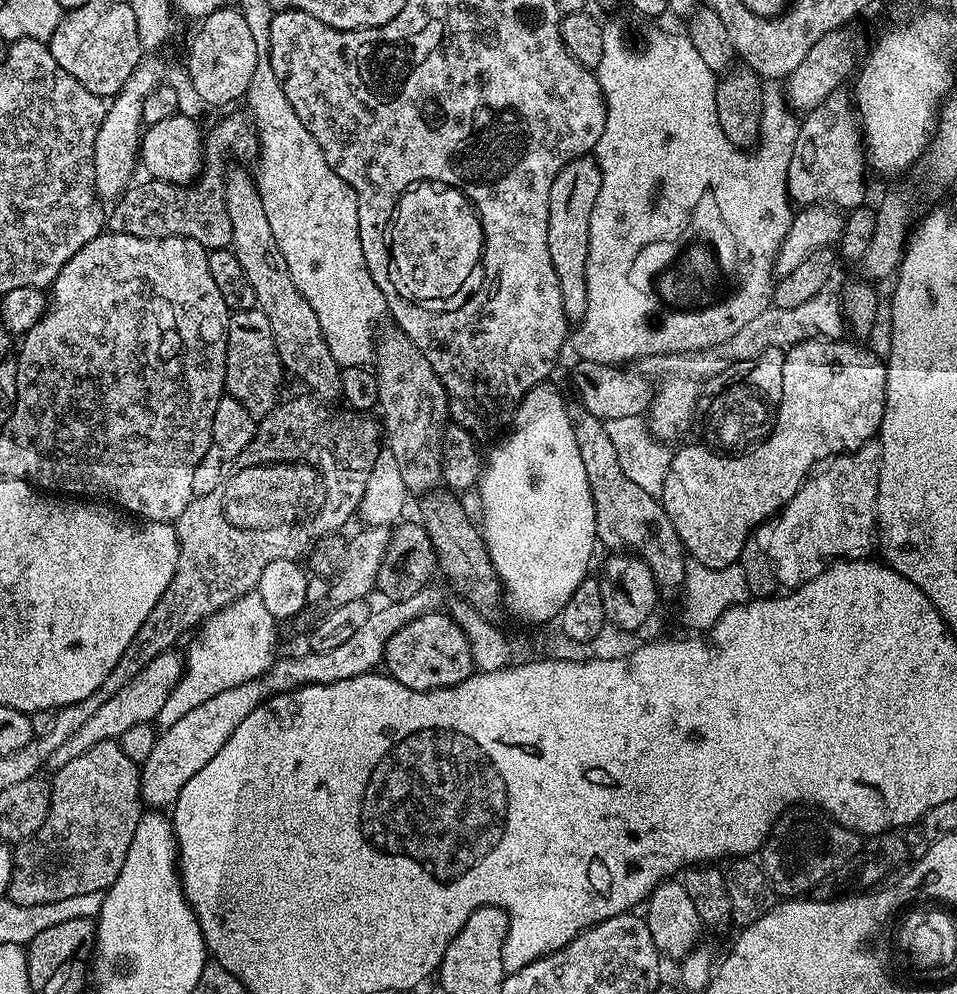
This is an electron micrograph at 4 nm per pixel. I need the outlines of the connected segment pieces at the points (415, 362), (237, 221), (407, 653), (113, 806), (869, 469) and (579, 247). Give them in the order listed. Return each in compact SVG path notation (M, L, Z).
M395 326L389 328L389 332L381 331L379 333L374 344L374 371L380 399L378 412L384 415L382 432L386 437L386 447L395 455L395 461L398 462L407 491L412 494L415 492L428 494L436 490L431 490L431 488L441 487L442 484L442 452L439 447L432 448L432 443L435 442L436 435L440 432L440 423L449 419L448 395L438 374L434 374L430 362L426 362L426 354L422 354L418 350L418 346L414 346L414 342L410 342L410 338L405 332L401 332Z
M229 171L224 178L224 201L232 235L230 247L242 265L250 287L254 289L256 307L262 310L262 314L266 314L270 322L274 346L285 373L292 375L293 372L317 401L339 401L341 367L334 362L325 344L318 318L314 310L310 310L310 302L302 298L298 286L294 286L294 278L290 278L290 266L286 266L286 258L282 258L282 250L278 250L278 242L274 242L274 234L270 234L270 222L266 218L266 209L262 206L262 198L253 177Z
M444 610L422 614L394 633L390 642L386 642L383 667L387 675L402 682L402 686L419 692L452 688L474 674L470 642Z
M114 740L98 742L98 746L86 750L86 754L78 754L74 762L66 762L66 766L55 769L53 776L56 777L50 780L52 801L48 817L35 836L15 849L7 899L18 906L42 906L42 902L74 898L74 894L94 894L107 890L118 878L122 862L126 862L134 830L142 815L140 770L141 765L130 762Z
M873 438L857 452L833 456L819 470L813 471L790 502L776 515L764 521L754 533L758 546L770 558L774 574L781 586L795 590L822 574L837 560L862 560L871 557L878 540L876 531L876 499L882 450L879 439Z
M591 155L579 156L571 160L554 178L554 186L550 186L550 214L546 242L550 246L550 262L554 262L554 274L558 274L558 286L562 290L562 306L569 321L579 322L584 319L586 310L586 254L590 250L590 214L598 202L598 192L602 189L602 174Z

